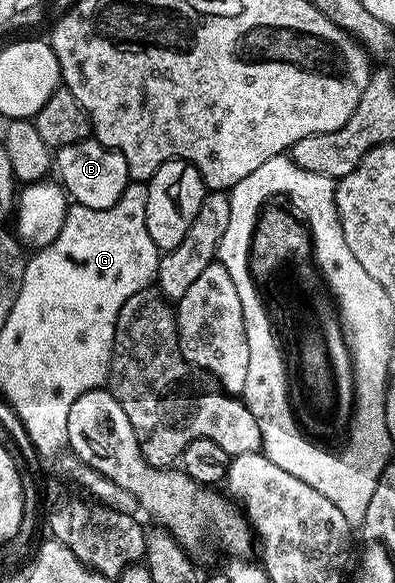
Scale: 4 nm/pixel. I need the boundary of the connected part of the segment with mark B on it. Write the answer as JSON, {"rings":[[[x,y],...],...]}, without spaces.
{"rings":[[[93,139],[57,149],[54,153],[53,168],[69,200],[75,205],[93,209],[112,207],[124,195],[127,185],[131,184],[128,163],[124,163],[124,155],[120,155],[114,149],[104,147],[99,141]]]}

